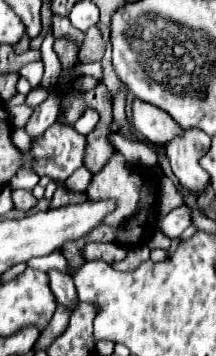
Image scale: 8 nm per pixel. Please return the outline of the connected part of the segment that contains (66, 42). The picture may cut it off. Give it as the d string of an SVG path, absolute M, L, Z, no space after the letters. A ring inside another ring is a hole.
M70 37L56 39L53 48L63 69L70 69L74 66L78 51L75 42Z

